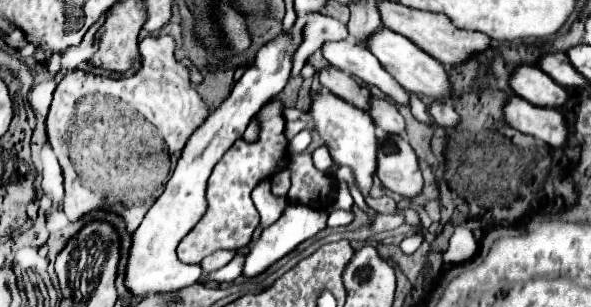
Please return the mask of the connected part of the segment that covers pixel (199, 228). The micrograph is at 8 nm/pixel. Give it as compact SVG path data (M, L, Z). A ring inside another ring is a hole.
M271 100L255 118L259 118L259 138L255 142L237 140L223 158L215 164L209 184L207 184L207 212L195 224L195 228L181 240L177 246L177 256L185 264L199 264L205 256L215 250L237 250L239 246L247 246L253 230L259 226L259 212L253 206L251 192L261 178L269 178L285 166L283 154L287 140L283 136L285 104L281 100Z

